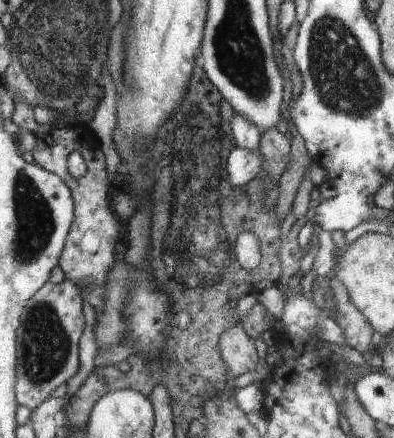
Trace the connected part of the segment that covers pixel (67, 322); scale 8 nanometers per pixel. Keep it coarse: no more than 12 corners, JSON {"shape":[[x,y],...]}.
{"shape":[[47,281],[16,330],[16,401],[78,370],[81,289]]}

